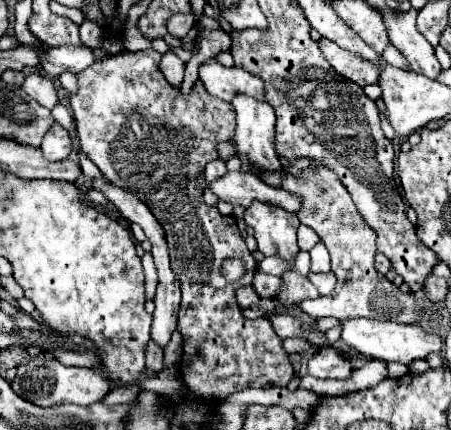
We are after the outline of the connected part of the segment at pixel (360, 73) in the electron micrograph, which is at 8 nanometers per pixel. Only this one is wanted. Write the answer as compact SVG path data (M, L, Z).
M322 38L318 44L320 44L320 50L322 50L324 58L330 62L330 66L340 76L356 82L358 86L378 82L378 68L374 68L374 64L370 64L368 60L362 60L362 58L346 52L344 48L340 48L338 44L334 44L326 38Z

